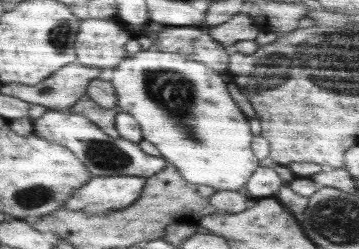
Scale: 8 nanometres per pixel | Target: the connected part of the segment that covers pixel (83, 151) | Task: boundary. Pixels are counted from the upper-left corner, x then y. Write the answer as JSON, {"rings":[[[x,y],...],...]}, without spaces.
{"rings":[[[49,110],[40,119],[33,120],[33,133],[68,147],[84,164],[94,177],[134,175],[145,179],[165,169],[167,161],[162,156],[146,154],[139,143],[121,137],[112,138],[87,117],[69,110]]]}

